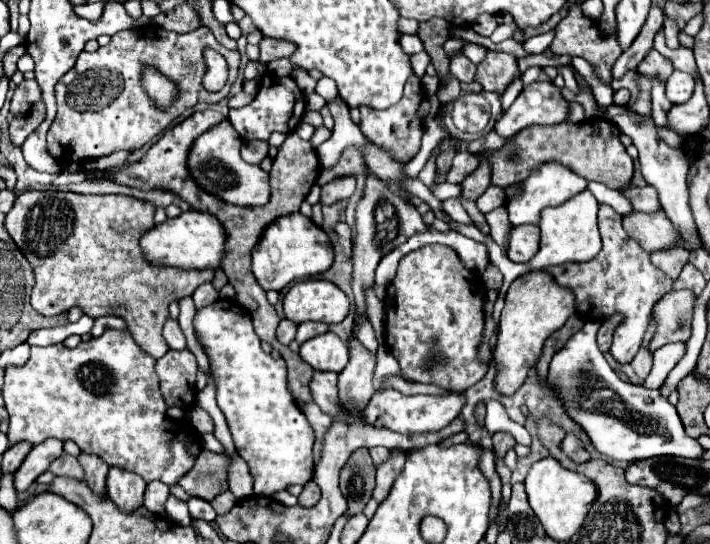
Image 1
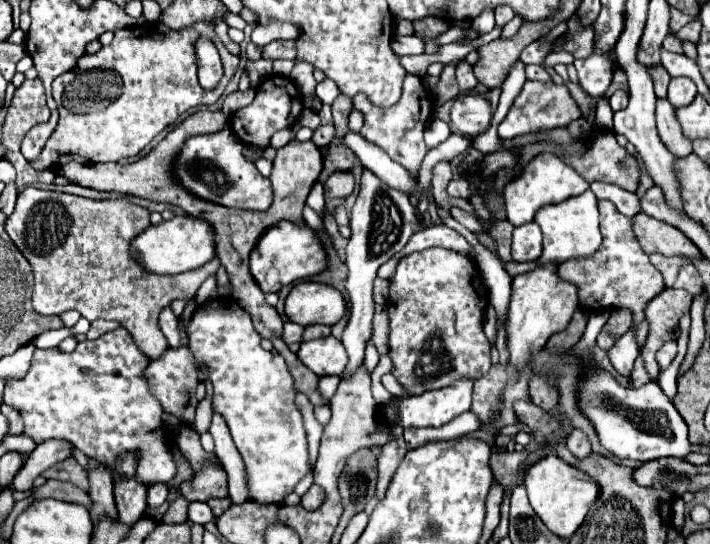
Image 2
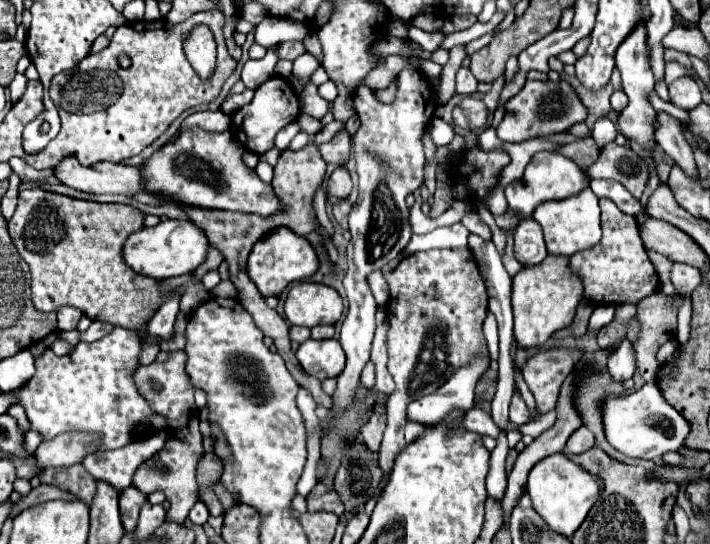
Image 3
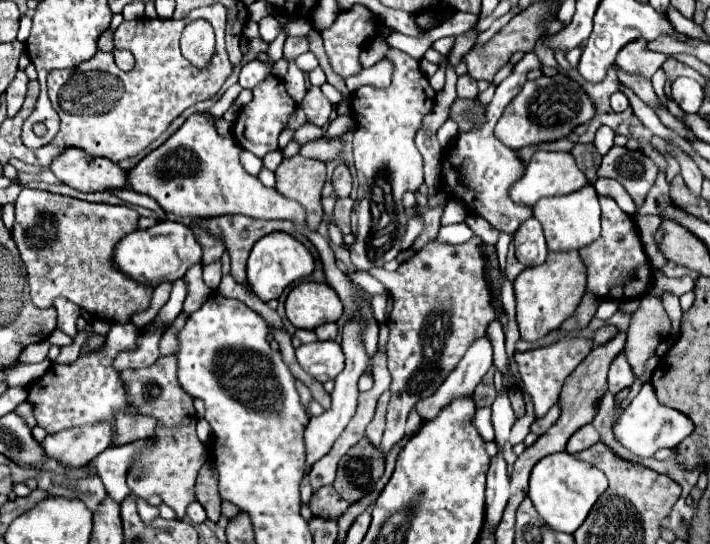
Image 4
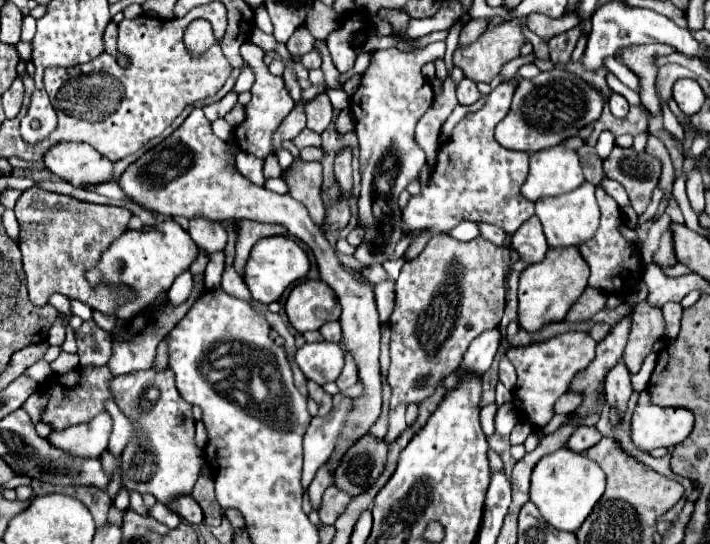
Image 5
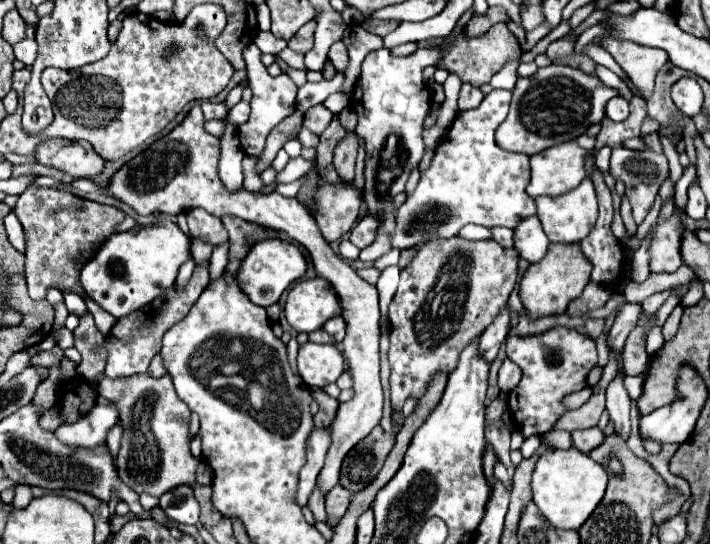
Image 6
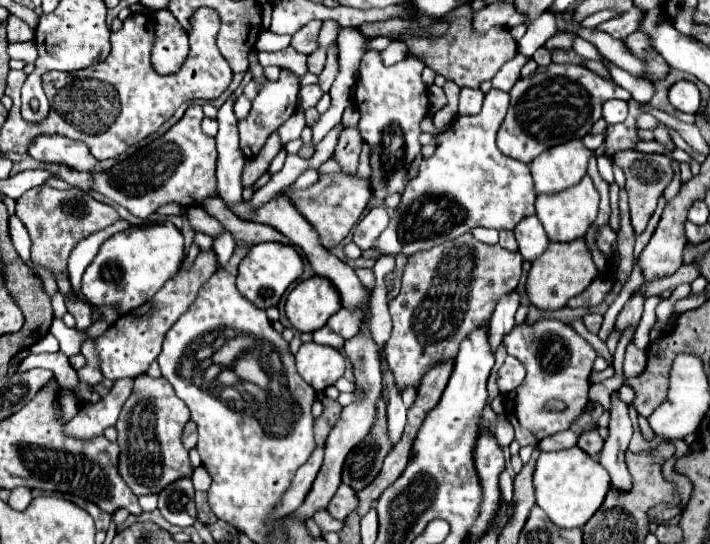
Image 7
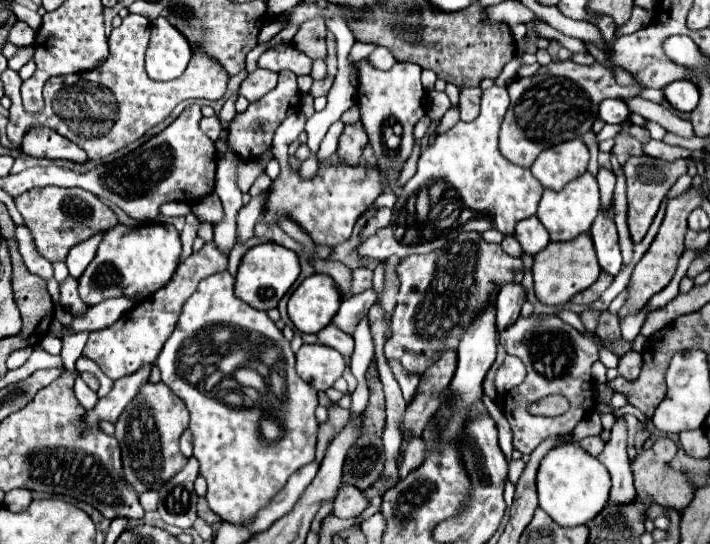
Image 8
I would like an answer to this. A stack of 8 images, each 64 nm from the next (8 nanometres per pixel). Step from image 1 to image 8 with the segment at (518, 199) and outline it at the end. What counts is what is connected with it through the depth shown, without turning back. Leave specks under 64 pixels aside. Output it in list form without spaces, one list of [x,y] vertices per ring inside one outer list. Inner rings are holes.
[[[576,138],[544,150],[530,170],[534,170],[534,176],[544,188],[562,190],[570,180],[586,172],[588,158],[586,144],[582,138]]]

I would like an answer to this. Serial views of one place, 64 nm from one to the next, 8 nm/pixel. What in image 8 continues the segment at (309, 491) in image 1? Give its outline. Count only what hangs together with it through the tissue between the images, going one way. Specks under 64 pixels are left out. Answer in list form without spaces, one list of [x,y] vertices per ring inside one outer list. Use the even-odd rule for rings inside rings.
[[[350,484],[344,486],[338,496],[336,496],[336,502],[334,502],[334,510],[332,514],[338,516],[338,518],[356,518],[362,510],[368,508],[368,500],[364,496],[362,490],[358,488],[352,488]]]

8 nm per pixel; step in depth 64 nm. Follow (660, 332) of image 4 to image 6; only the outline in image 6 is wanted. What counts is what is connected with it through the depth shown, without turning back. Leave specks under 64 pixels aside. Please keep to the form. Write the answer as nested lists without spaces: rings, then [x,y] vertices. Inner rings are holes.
[[[646,316],[640,318],[638,326],[632,330],[632,334],[628,336],[626,340],[626,346],[624,346],[624,374],[626,376],[638,376],[644,372],[646,364],[648,364],[648,352],[646,352],[646,332],[644,332],[644,326],[648,324],[648,330],[654,326],[654,318],[652,320],[646,320]]]

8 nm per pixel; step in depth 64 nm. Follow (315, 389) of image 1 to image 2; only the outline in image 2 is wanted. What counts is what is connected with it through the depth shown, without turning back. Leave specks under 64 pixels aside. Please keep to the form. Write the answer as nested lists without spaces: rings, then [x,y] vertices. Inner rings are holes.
[[[322,376],[322,378],[320,378],[320,384],[318,384],[320,394],[322,394],[326,400],[330,400],[330,398],[334,396],[336,386],[338,386],[338,376]]]

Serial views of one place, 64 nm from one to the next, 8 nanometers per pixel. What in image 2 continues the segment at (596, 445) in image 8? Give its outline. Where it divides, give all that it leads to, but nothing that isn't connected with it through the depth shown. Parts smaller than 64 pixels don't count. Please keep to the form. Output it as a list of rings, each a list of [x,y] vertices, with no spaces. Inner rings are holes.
[[[572,430],[572,432],[570,432],[570,436],[568,436],[568,440],[566,440],[566,446],[568,446],[568,450],[570,450],[574,456],[578,456],[578,458],[584,458],[584,456],[588,456],[588,454],[592,452],[586,434],[580,432],[580,430]]]

